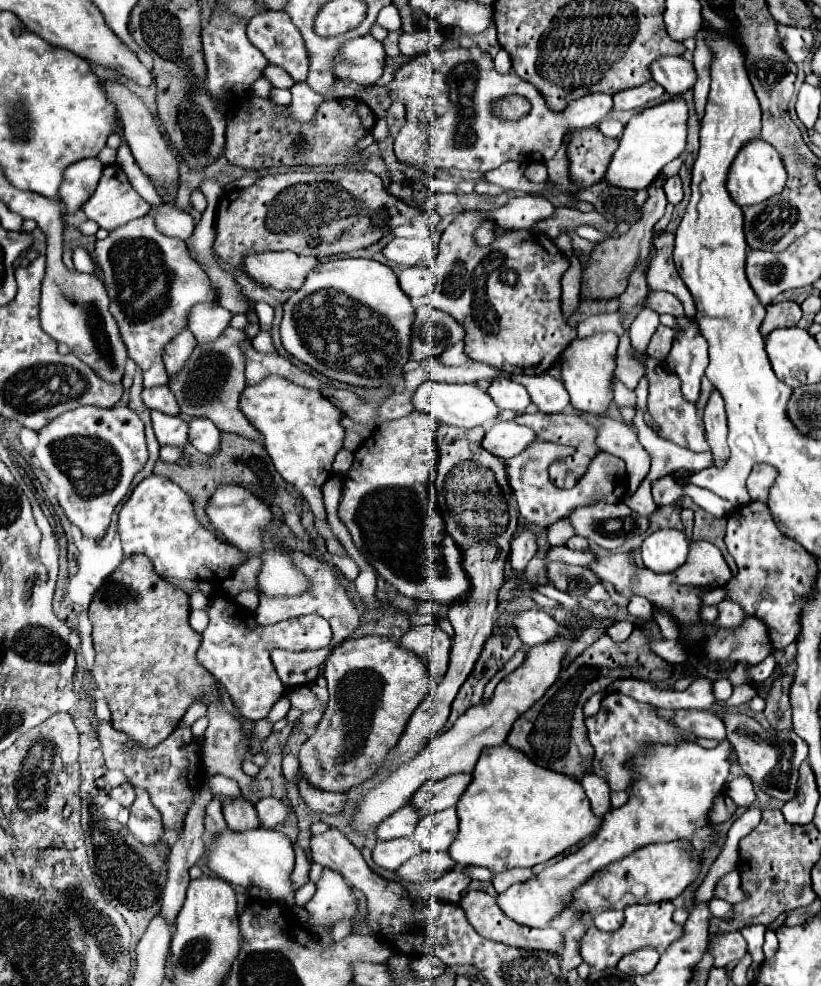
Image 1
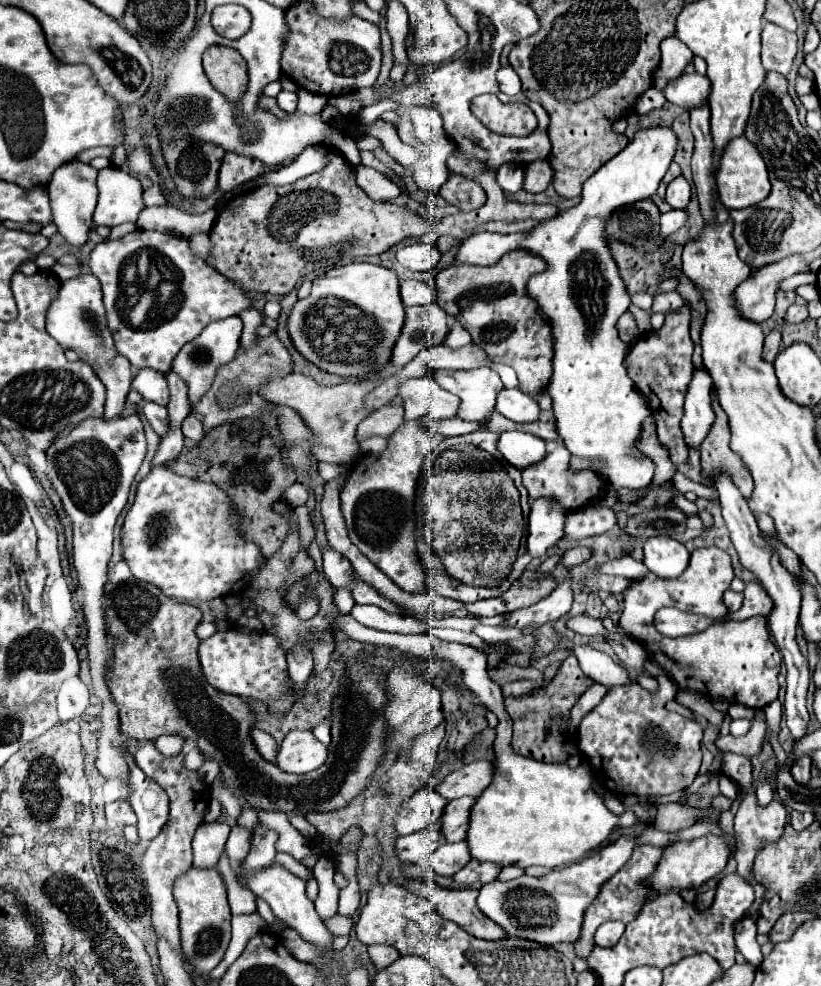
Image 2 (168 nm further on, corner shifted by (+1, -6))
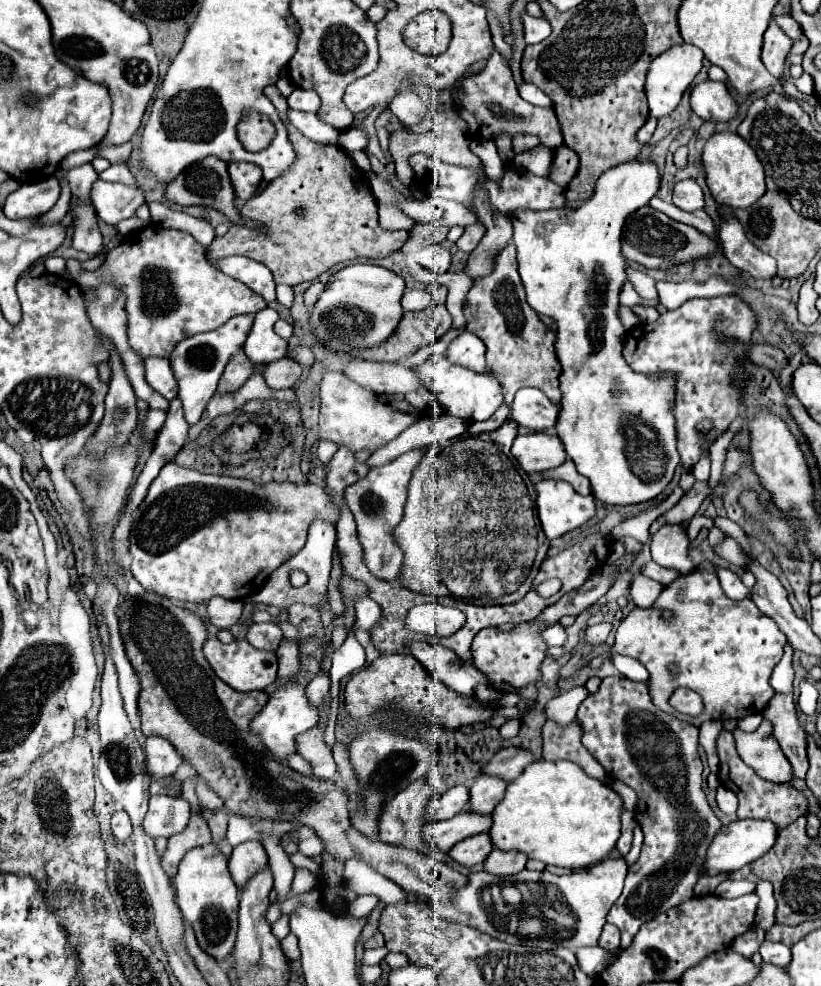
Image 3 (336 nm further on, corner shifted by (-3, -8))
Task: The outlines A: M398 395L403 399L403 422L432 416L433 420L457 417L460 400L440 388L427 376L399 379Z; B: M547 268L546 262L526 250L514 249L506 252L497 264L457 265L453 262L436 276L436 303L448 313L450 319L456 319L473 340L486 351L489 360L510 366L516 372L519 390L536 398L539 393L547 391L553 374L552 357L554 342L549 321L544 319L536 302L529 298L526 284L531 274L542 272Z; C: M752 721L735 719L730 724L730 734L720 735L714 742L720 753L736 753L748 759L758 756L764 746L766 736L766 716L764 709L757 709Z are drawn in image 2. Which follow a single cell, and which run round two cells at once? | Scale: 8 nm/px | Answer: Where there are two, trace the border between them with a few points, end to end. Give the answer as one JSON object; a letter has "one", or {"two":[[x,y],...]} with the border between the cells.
{"A":"one","B":"one","C":{"two":[[752,721],[750,727],[742,735],[737,737],[730,734]]}}

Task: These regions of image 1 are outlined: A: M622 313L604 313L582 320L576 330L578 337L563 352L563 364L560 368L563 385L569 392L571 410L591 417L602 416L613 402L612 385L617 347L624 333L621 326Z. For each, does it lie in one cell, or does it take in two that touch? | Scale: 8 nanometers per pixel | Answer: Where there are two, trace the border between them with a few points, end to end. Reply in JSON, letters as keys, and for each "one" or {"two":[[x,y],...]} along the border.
{"A":{"two":[[578,337],[582,338],[593,333],[609,331],[612,331],[619,337]]}}

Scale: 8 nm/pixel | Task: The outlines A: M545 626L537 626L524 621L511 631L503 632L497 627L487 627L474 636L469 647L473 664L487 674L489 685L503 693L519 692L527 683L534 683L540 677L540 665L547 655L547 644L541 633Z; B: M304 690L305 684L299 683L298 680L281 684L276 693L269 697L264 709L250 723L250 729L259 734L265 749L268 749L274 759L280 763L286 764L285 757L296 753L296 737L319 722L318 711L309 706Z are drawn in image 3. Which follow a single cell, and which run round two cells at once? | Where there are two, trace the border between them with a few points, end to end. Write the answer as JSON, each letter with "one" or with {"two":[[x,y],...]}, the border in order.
{"A":"one","B":"one"}

